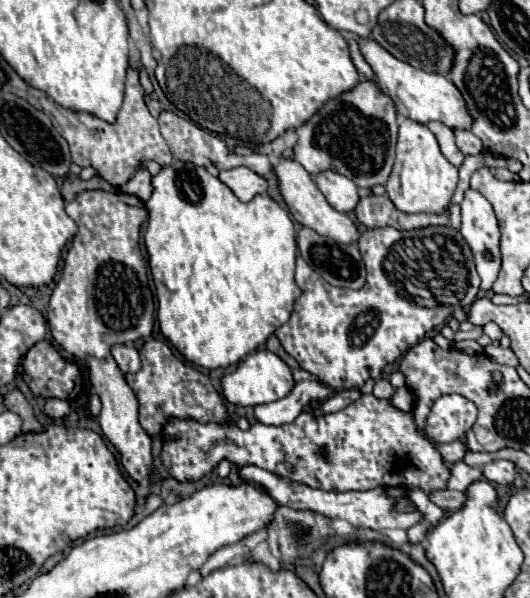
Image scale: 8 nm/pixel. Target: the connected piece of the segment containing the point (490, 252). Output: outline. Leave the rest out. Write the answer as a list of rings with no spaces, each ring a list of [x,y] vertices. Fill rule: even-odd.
[[[469,188],[465,190],[465,198],[461,202],[461,216],[463,216],[463,224],[461,224],[461,234],[467,240],[467,244],[471,246],[473,254],[475,254],[475,264],[477,264],[477,272],[481,276],[481,290],[491,290],[499,268],[501,268],[501,254],[499,254],[499,226],[497,226],[497,218],[493,212],[493,206],[487,202],[485,196],[481,196],[481,192]]]

